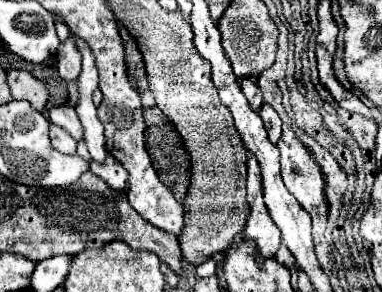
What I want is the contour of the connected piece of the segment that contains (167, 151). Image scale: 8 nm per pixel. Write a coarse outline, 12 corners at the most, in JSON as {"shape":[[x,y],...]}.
{"shape":[[145,110],[145,144],[159,180],[183,202],[191,156],[161,110]]}

